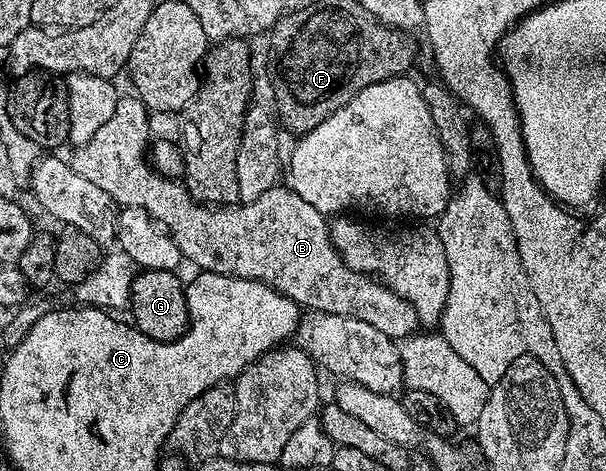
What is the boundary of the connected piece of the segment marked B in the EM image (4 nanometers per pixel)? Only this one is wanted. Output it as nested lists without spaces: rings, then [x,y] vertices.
[[[122,97],[115,108],[115,116],[111,116],[111,120],[107,120],[107,124],[103,124],[103,128],[99,128],[99,132],[95,132],[91,140],[87,140],[87,144],[72,151],[73,170],[79,172],[83,180],[91,180],[91,184],[103,188],[103,192],[107,192],[107,196],[111,196],[118,207],[134,206],[146,210],[172,234],[182,259],[194,261],[202,272],[262,282],[275,287],[280,294],[306,311],[335,313],[354,317],[355,320],[365,320],[394,340],[404,340],[418,329],[417,313],[415,308],[411,308],[409,301],[400,298],[384,282],[351,269],[333,247],[326,215],[311,208],[311,204],[307,204],[307,200],[289,189],[288,185],[275,185],[253,202],[208,206],[194,198],[180,181],[158,174],[151,168],[147,157],[151,146],[149,118],[151,119],[150,111],[146,110],[140,98]]]

